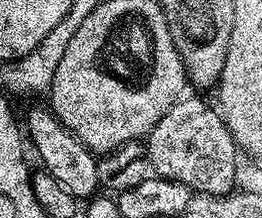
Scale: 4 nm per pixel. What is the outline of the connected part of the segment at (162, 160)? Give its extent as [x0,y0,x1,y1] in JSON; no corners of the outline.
[147,100,239,196]

